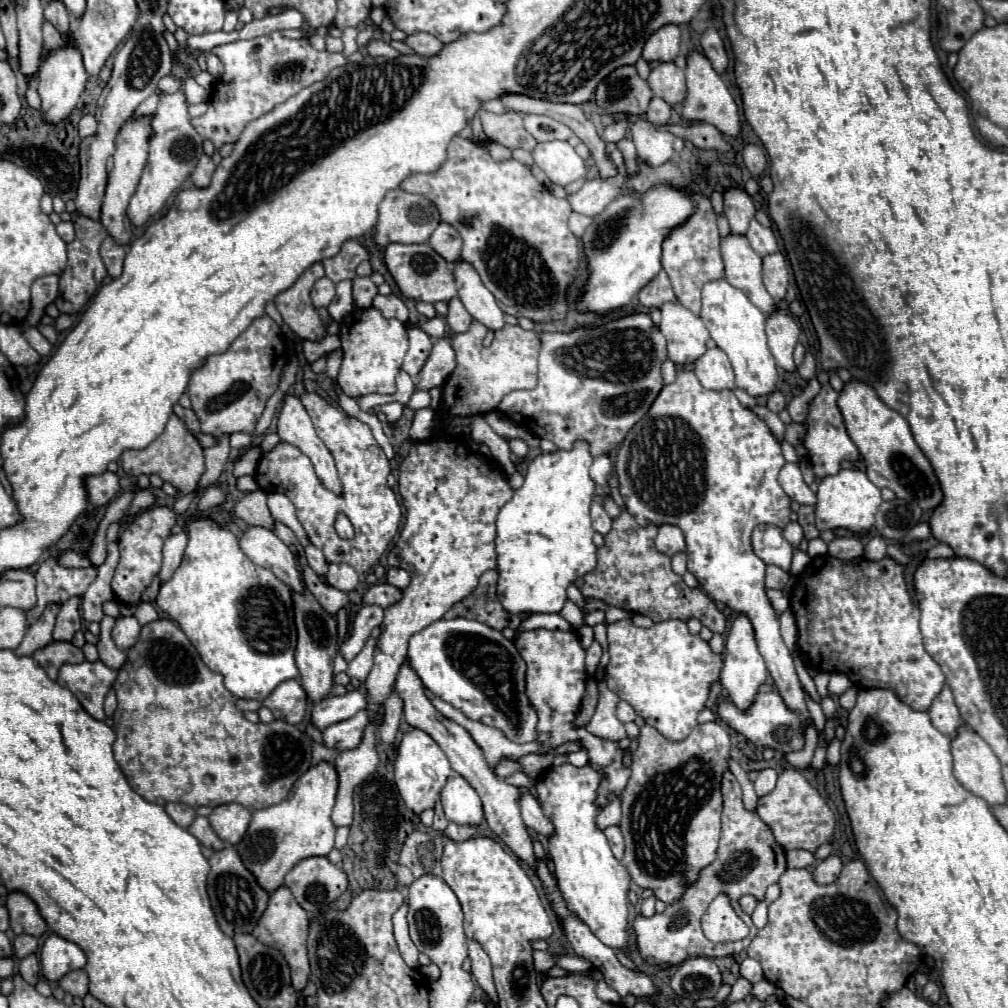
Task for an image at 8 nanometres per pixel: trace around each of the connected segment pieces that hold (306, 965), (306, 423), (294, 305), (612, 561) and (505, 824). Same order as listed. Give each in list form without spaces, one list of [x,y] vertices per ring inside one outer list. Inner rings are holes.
[[[280,886],[278,890],[274,890],[270,894],[270,902],[264,912],[264,918],[260,918],[260,926],[256,926],[256,930],[252,934],[256,938],[260,938],[260,942],[268,942],[268,946],[276,946],[284,954],[284,958],[292,970],[292,986],[298,992],[302,992],[308,982],[308,976],[310,976],[310,962],[308,962],[308,950],[306,950],[308,914],[296,902],[296,898],[292,896],[288,886]]]
[[[286,396],[278,414],[278,436],[284,442],[298,446],[314,464],[314,470],[322,484],[340,494],[340,480],[336,474],[334,458],[324,442],[318,438],[310,416],[306,414],[300,398]]]
[[[312,264],[288,290],[280,292],[274,300],[284,322],[290,326],[294,334],[302,336],[304,340],[322,340],[328,334],[328,326],[322,322],[320,314],[316,312],[310,300],[310,290],[314,282],[322,276],[322,264]]]
[[[622,510],[612,522],[612,530],[604,536],[604,546],[598,548],[598,566],[580,576],[574,582],[576,588],[584,598],[602,600],[608,606],[650,616],[654,622],[664,622],[670,618],[688,622],[690,618],[698,618],[712,632],[724,634],[726,618],[716,608],[714,600],[702,588],[688,588],[682,576],[672,572],[670,558],[654,548],[656,530],[656,524],[638,526],[634,516]]]
[[[408,662],[400,668],[400,674],[396,678],[396,684],[394,684],[394,690],[396,694],[402,698],[404,702],[404,718],[408,716],[408,724],[414,726],[414,728],[420,728],[424,730],[426,734],[430,734],[438,746],[442,748],[442,752],[448,756],[450,760],[450,766],[452,770],[456,770],[480,796],[482,800],[482,806],[484,806],[484,818],[490,826],[490,830],[522,860],[526,862],[532,870],[536,870],[536,856],[532,852],[532,840],[528,836],[528,830],[522,822],[522,814],[520,814],[520,798],[522,798],[522,792],[518,786],[512,786],[508,782],[504,782],[502,778],[498,778],[486,764],[484,756],[482,756],[482,750],[480,746],[472,740],[472,736],[462,728],[458,726],[456,722],[444,718],[434,706],[432,702],[426,698],[424,694],[424,688],[422,688],[422,682],[420,678],[416,676],[416,672],[408,666]]]

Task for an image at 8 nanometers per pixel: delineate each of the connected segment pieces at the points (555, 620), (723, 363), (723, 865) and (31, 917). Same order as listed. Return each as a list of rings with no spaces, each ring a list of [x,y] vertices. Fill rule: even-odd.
[[[530,614],[528,618],[522,620],[520,628],[516,630],[516,636],[512,638],[512,642],[516,642],[516,638],[526,632],[526,630],[534,630],[534,628],[548,628],[548,630],[572,630],[572,626],[560,616],[560,614]]]
[[[720,348],[706,350],[696,362],[692,372],[700,380],[700,384],[708,390],[734,390],[734,372],[730,366],[728,356]]]
[[[728,770],[722,776],[722,796],[724,796],[722,834],[720,834],[716,860],[712,864],[704,866],[700,870],[698,880],[694,884],[688,884],[684,894],[676,902],[666,904],[666,910],[662,914],[654,914],[652,918],[638,916],[634,920],[636,942],[638,942],[638,948],[640,948],[640,954],[652,966],[668,968],[668,966],[678,966],[680,962],[684,962],[686,958],[692,958],[692,956],[716,958],[716,956],[734,956],[734,954],[740,954],[742,950],[746,950],[750,946],[750,942],[754,940],[758,930],[752,924],[750,916],[744,914],[742,908],[738,906],[738,898],[742,894],[752,894],[758,900],[762,900],[766,888],[770,884],[778,882],[778,878],[786,870],[786,852],[784,852],[784,848],[774,840],[774,834],[768,828],[768,824],[762,822],[756,812],[744,808],[740,784],[734,778],[734,774],[728,772]],[[720,894],[726,894],[730,898],[730,904],[732,904],[734,912],[750,928],[750,936],[748,938],[744,938],[740,942],[714,944],[702,934],[700,918],[706,912],[708,904]]]
[[[10,892],[6,900],[10,912],[10,928],[16,936],[30,934],[40,938],[46,932],[46,922],[42,920],[36,904],[22,892]]]

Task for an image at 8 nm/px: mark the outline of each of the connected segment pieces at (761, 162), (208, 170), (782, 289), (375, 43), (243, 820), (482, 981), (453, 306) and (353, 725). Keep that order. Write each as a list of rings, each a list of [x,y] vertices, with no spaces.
[[[748,144],[744,148],[742,156],[744,156],[744,164],[752,172],[752,176],[760,176],[764,172],[764,168],[766,168],[766,154],[764,154],[764,150],[760,146]]]
[[[202,154],[200,156],[200,160],[198,160],[198,164],[196,164],[196,170],[192,172],[192,182],[194,182],[194,186],[208,186],[208,182],[210,182],[210,178],[212,178],[212,174],[214,174],[214,162],[212,162],[212,158],[210,156],[206,156],[206,154]]]
[[[780,252],[764,256],[764,286],[770,292],[770,296],[774,298],[774,302],[782,302],[786,296],[786,288],[788,288],[788,270],[786,270],[786,262],[784,256]]]
[[[370,40],[366,46],[370,56],[386,56],[386,58],[396,58],[400,52],[396,52],[394,48],[390,48],[386,42],[382,40]]]
[[[222,804],[212,810],[208,816],[212,830],[228,844],[238,844],[244,836],[248,822],[250,822],[250,810],[246,810],[240,804]]]
[[[468,940],[468,946],[470,946],[470,960],[472,960],[472,974],[474,974],[476,982],[484,988],[488,998],[492,1002],[496,1002],[496,988],[494,988],[494,980],[492,980],[490,958],[476,940]]]
[[[452,298],[448,302],[448,316],[446,316],[446,322],[450,326],[452,332],[460,334],[460,332],[466,332],[472,324],[472,316],[468,314],[468,310],[462,306],[462,302],[458,298]]]
[[[360,710],[356,716],[324,728],[322,730],[324,746],[334,748],[338,752],[356,748],[360,744],[360,738],[362,738],[366,724],[368,724],[368,714],[366,714],[366,710]]]

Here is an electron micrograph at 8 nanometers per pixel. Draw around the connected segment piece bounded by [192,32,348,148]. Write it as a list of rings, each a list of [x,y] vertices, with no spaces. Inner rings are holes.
[[[270,32],[252,40],[228,42],[212,48],[212,54],[222,60],[224,74],[214,84],[208,112],[192,118],[192,126],[202,138],[212,140],[216,148],[220,148],[224,142],[236,142],[250,120],[270,112],[276,104],[288,100],[292,94],[298,94],[312,82],[324,80],[332,68],[348,64],[344,54],[334,54],[328,50],[318,52],[308,40],[290,40],[280,32]]]

